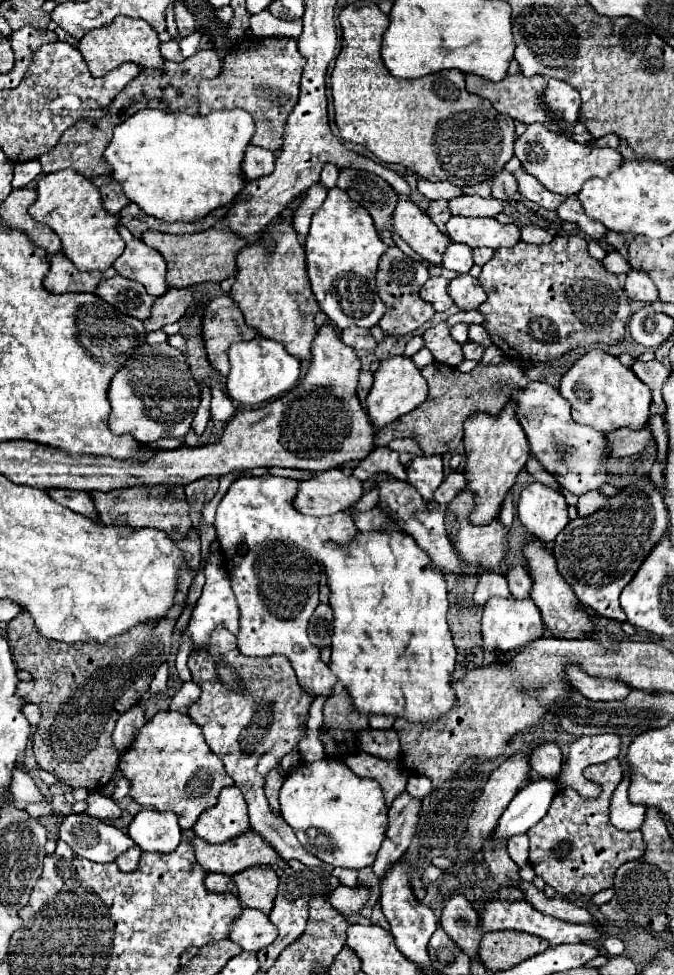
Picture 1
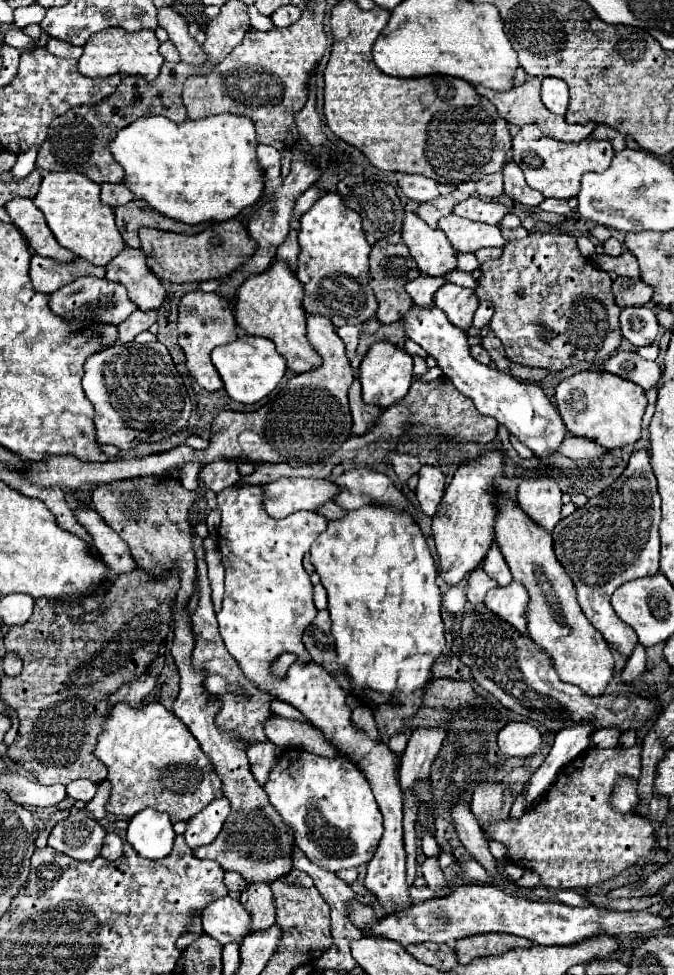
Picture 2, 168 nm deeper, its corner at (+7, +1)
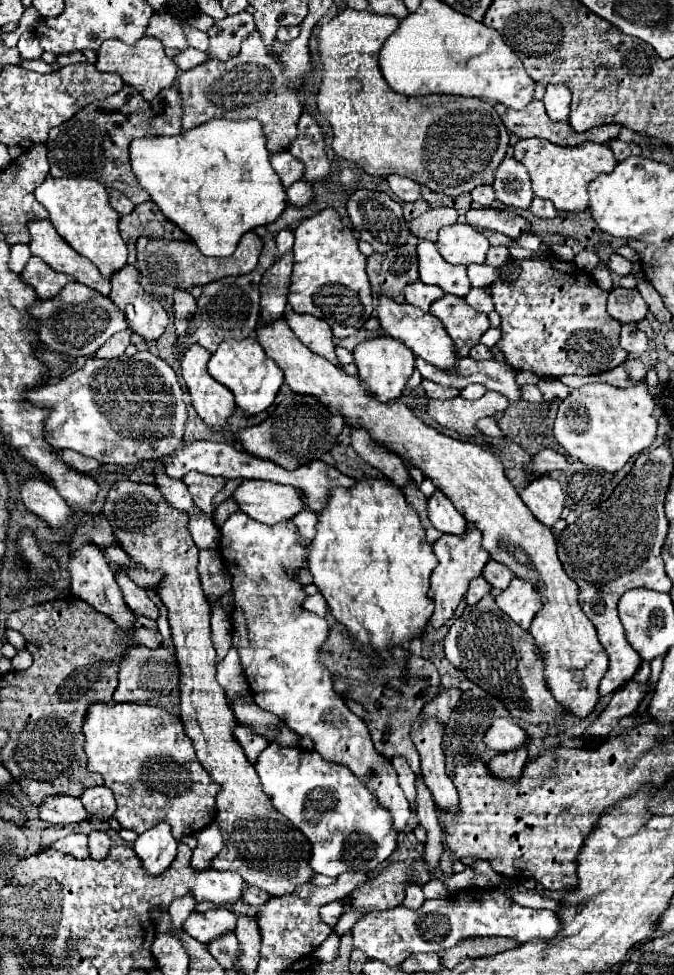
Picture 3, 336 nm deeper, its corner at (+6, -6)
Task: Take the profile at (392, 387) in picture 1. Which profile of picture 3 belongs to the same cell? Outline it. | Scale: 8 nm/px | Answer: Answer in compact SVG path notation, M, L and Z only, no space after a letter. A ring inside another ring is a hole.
M381 335L381 337L375 337L375 339L365 339L363 343L359 343L355 347L353 357L355 357L355 365L359 369L361 381L367 385L367 389L371 391L371 395L375 399L385 403L385 401L403 397L407 379L415 371L415 355L403 341L397 341L389 335Z

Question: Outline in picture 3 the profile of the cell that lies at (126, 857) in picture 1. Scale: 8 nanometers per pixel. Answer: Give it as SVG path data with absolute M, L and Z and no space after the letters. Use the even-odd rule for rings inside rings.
M93 831L89 833L89 857L91 859L105 859L107 851L111 849L111 839L107 833L101 831Z

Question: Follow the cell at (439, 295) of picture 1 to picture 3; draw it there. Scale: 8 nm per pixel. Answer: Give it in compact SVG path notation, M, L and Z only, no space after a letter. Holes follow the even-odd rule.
M419 279L405 287L405 301L413 307L419 307L421 311L429 311L429 305L439 297L443 297L443 291L439 287L425 285Z

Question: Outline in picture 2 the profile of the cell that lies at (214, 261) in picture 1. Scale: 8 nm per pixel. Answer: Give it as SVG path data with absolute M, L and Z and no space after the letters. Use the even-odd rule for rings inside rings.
M226 220L226 222L214 224L212 228L194 236L162 232L154 228L140 228L138 236L140 236L142 250L148 256L150 270L160 280L170 280L176 284L222 280L230 272L234 272L248 256L252 256L256 248L254 240L248 236L246 226L240 220ZM214 238L220 238L220 244L214 244L212 242Z

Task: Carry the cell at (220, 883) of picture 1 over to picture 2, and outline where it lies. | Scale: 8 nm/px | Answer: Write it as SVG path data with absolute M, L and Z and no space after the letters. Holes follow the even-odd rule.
M224 872L224 886L226 886L228 890L242 892L242 888L246 886L246 880L244 880L238 872Z

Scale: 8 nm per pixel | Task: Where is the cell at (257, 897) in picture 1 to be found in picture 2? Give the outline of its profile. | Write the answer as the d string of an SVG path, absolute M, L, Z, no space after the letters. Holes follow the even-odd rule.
M268 882L248 884L246 890L240 894L240 902L250 912L254 930L268 928L268 924L274 924L276 908L274 908L274 894Z

